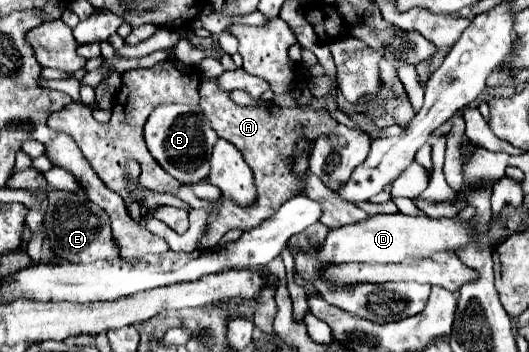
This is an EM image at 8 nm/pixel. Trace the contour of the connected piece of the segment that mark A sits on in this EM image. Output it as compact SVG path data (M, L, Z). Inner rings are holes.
M202 80L202 84L200 84L202 114L208 118L212 130L220 138L226 138L244 154L246 164L254 172L254 186L256 186L258 196L250 206L238 206L230 200L220 200L216 214L210 218L206 230L200 238L198 250L216 246L220 242L220 238L232 228L248 230L252 226L258 226L260 222L270 218L270 214L274 214L274 210L278 210L278 206L282 206L282 202L286 202L286 198L296 196L304 190L304 180L294 178L290 172L290 158L294 154L294 144L302 136L306 136L308 140L314 142L318 138L318 134L330 132L336 126L336 122L328 116L326 110L314 110L310 106L310 102L314 98L310 94L310 90L300 86L300 88L294 88L292 96L296 100L294 108L238 106L236 102L230 100L228 92L220 92L216 88L214 80Z

